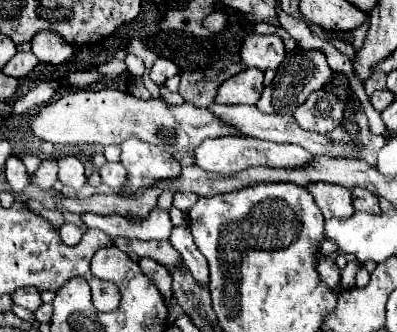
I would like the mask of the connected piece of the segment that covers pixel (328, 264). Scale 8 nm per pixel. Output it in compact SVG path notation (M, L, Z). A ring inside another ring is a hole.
M322 256L322 258L318 260L318 268L316 268L316 270L318 270L320 280L322 280L324 284L328 284L330 288L340 282L340 270L338 270L336 262L334 262L330 256Z

